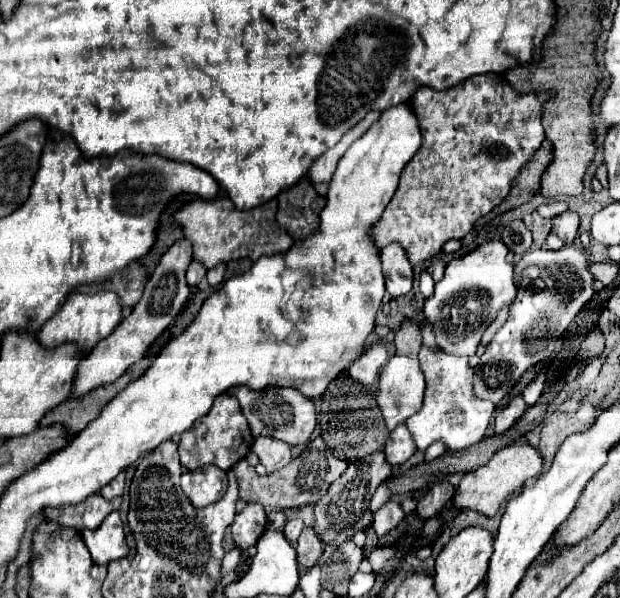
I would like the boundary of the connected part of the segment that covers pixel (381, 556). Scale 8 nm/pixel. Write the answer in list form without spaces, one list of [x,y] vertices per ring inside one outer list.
[[[377,548],[375,552],[371,552],[369,562],[371,562],[373,570],[377,572],[379,568],[383,568],[383,566],[385,566],[385,562],[387,562],[393,554],[395,554],[395,550],[393,550],[393,548]]]

